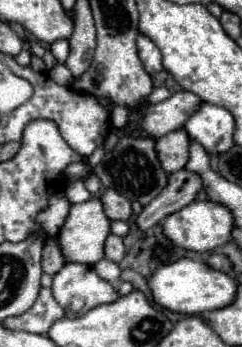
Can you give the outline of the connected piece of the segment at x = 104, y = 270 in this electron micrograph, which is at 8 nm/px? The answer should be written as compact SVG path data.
M100 260L94 264L94 270L98 272L98 276L102 276L104 280L108 280L110 284L118 284L118 278L120 278L120 268L116 262L110 262L110 260Z

